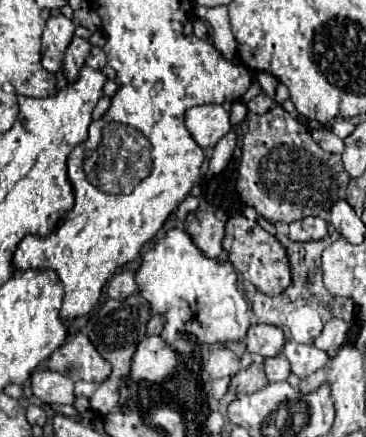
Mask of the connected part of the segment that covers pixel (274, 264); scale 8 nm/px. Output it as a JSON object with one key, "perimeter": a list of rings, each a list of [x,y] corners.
{"perimeter":[[[233,215],[227,221],[225,249],[229,249],[229,261],[233,261],[235,269],[241,273],[241,277],[251,281],[261,293],[265,293],[269,297],[277,297],[293,283],[285,247],[275,239],[275,235],[261,229],[257,225],[257,221],[247,219],[245,215]]]}

